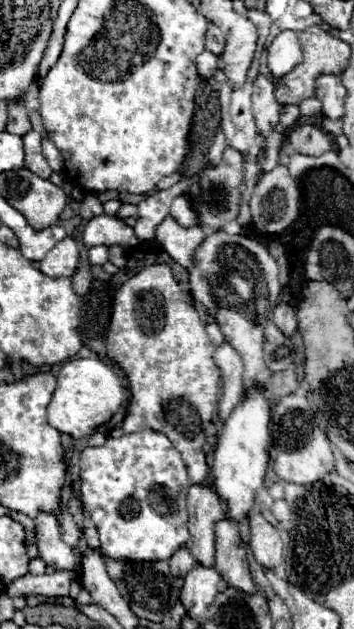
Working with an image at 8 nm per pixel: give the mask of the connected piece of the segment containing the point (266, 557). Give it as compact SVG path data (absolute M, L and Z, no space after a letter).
M252 515L250 527L252 527L250 547L256 555L256 561L268 569L278 567L282 563L282 553L284 553L278 529L272 527L262 515Z

